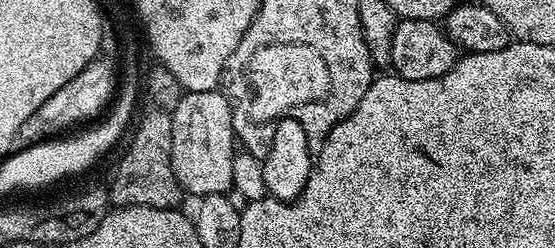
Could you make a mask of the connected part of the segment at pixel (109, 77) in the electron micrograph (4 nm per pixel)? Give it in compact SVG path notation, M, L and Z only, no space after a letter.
M110 58L91 62L91 66L85 67L80 74L76 74L72 78L72 82L60 86L60 90L56 90L56 94L52 94L52 98L48 98L48 102L44 102L44 106L40 106L40 110L36 110L36 114L30 115L24 126L20 126L17 143L23 148L30 148L34 144L41 144L44 140L57 137L59 134L73 129L70 127L80 123L81 120L91 119L90 121L93 121L111 103L112 97L115 95L114 66L116 70L116 64L113 62L115 61Z

